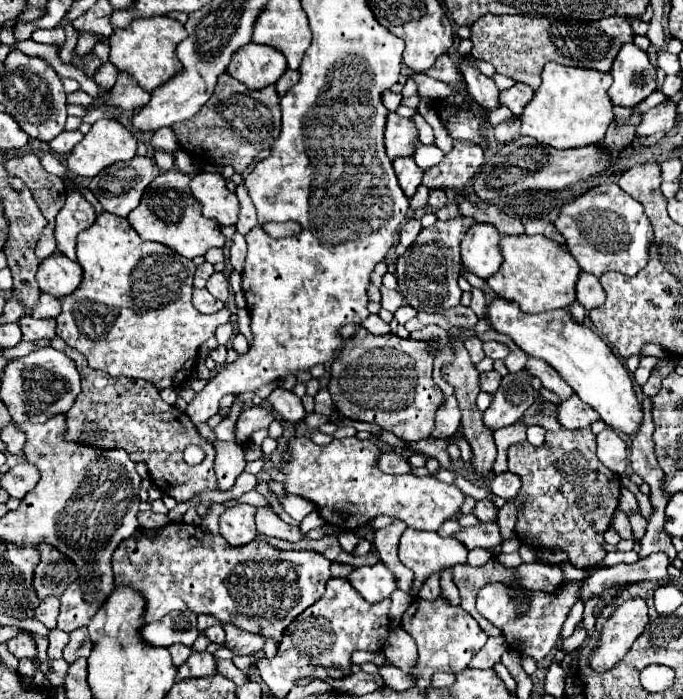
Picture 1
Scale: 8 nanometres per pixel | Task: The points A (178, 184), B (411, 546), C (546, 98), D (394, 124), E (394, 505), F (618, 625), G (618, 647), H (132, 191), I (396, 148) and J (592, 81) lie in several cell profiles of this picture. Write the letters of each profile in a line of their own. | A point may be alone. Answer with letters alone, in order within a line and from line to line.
A
B
C J
D I
E
F G
H

